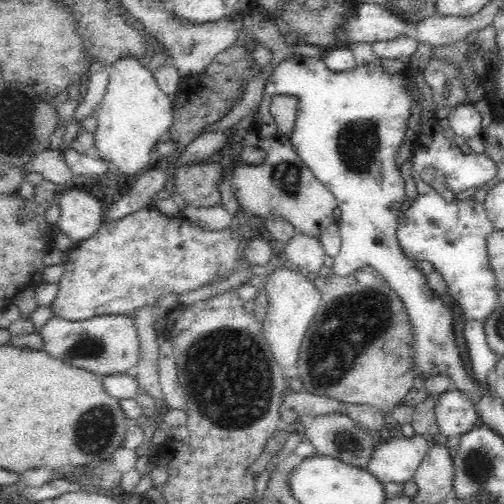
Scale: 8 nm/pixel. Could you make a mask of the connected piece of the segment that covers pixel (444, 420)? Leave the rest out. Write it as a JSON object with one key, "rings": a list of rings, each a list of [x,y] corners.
{"rings":[[[455,387],[435,399],[436,430],[444,437],[460,438],[480,422],[478,407]]]}

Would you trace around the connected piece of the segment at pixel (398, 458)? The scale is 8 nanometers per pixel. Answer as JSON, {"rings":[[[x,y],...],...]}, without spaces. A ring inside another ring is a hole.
{"rings":[[[413,435],[410,438],[377,439],[368,472],[384,484],[404,484],[411,480],[428,454],[430,438]]]}

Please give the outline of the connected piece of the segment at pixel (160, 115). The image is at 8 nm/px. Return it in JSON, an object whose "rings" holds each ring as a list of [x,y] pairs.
{"rings":[[[126,57],[115,61],[110,67],[109,81],[102,102],[96,108],[97,126],[96,130],[92,132],[94,137],[92,154],[112,162],[116,166],[116,170],[124,177],[138,176],[149,170],[150,164],[152,164],[150,152],[158,141],[167,136],[167,130],[172,126],[173,112],[174,107],[170,103],[168,95],[158,88],[158,83],[146,68],[144,61]]]}

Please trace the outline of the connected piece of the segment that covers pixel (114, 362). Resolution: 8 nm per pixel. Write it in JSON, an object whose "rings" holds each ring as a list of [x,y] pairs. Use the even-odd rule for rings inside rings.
{"rings":[[[103,314],[83,321],[52,315],[38,332],[43,338],[45,351],[52,358],[100,377],[133,373],[138,364],[140,349],[137,328],[127,314]]]}

